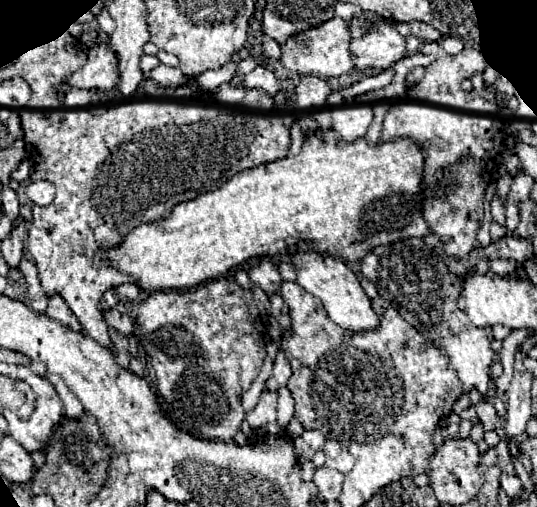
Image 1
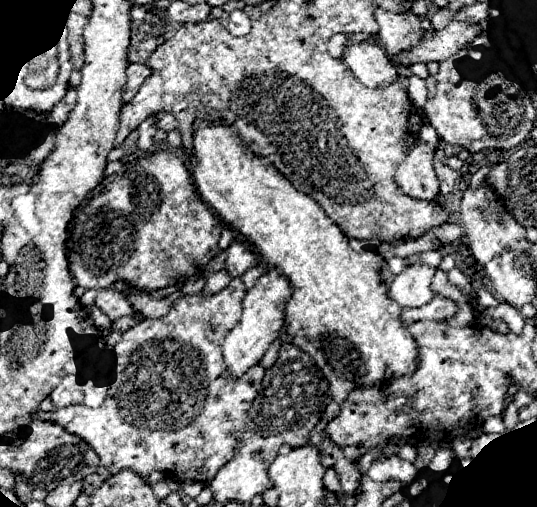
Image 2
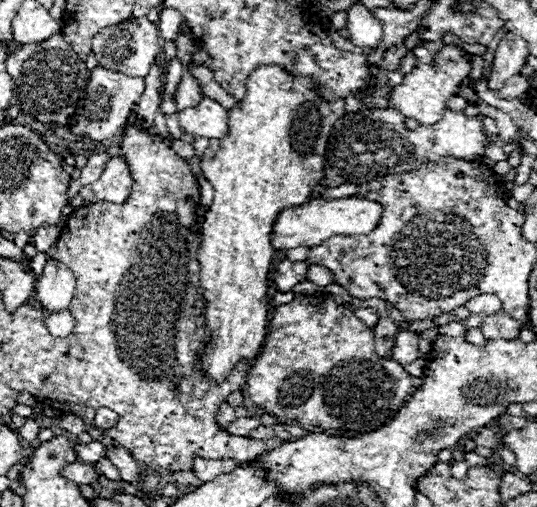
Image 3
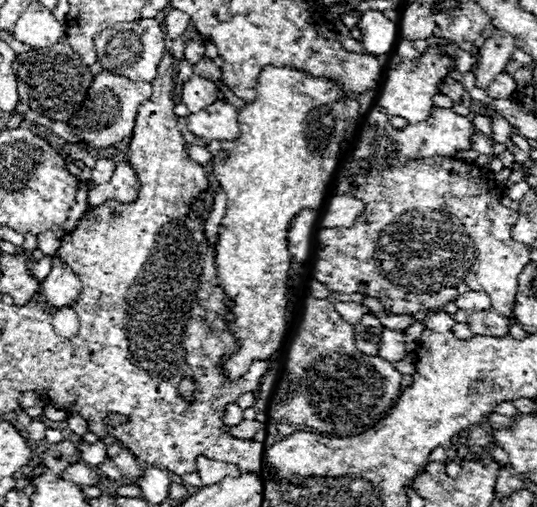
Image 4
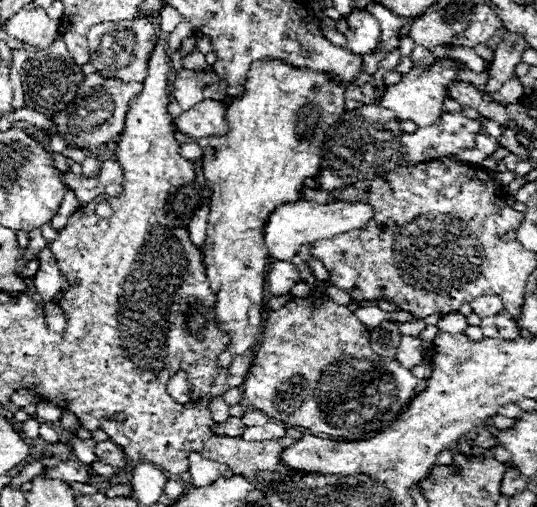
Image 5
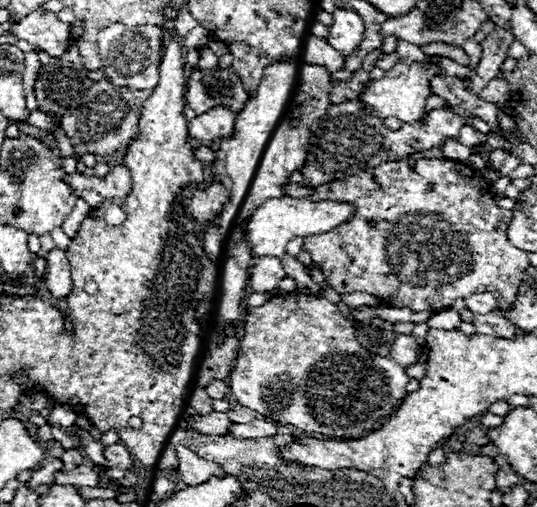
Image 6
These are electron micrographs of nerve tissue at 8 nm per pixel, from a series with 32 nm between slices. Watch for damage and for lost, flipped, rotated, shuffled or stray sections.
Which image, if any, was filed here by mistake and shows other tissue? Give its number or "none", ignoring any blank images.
none

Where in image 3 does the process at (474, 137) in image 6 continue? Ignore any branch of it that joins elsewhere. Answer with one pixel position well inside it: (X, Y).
(493, 151)

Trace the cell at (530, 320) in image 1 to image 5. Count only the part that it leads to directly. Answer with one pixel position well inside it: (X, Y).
(420, 96)

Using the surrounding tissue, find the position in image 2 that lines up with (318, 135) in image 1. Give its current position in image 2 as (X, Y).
(382, 263)

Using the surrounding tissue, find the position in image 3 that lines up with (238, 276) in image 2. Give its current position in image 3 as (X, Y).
(305, 263)

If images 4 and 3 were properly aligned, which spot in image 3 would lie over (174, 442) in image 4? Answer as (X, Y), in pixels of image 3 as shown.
(167, 440)

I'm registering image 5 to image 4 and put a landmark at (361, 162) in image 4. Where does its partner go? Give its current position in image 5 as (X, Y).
(375, 166)

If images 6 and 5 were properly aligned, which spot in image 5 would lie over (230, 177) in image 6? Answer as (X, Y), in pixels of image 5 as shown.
(220, 173)

